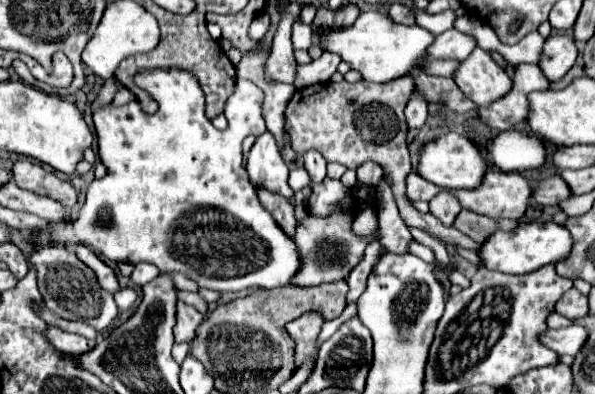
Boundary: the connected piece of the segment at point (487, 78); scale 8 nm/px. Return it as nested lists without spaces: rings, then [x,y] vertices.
[[[476,48],[454,74],[458,88],[480,108],[500,100],[512,88],[510,74],[498,66],[488,52]]]

